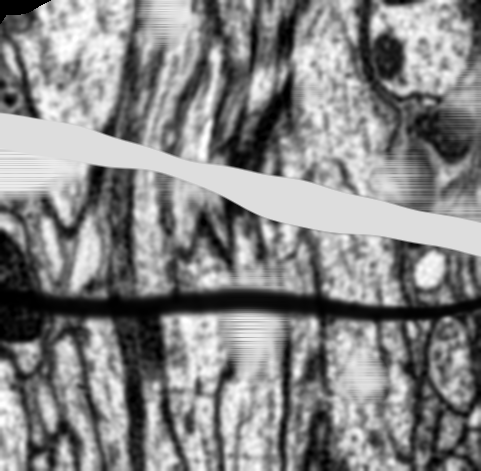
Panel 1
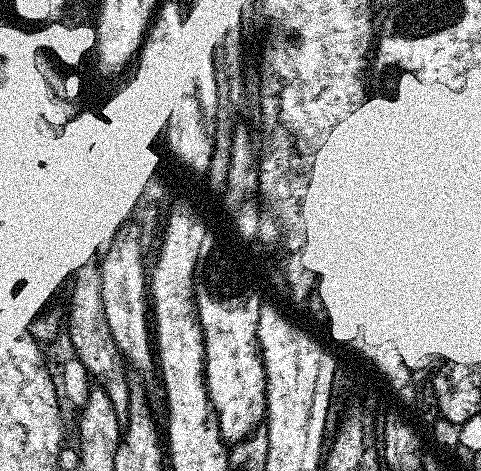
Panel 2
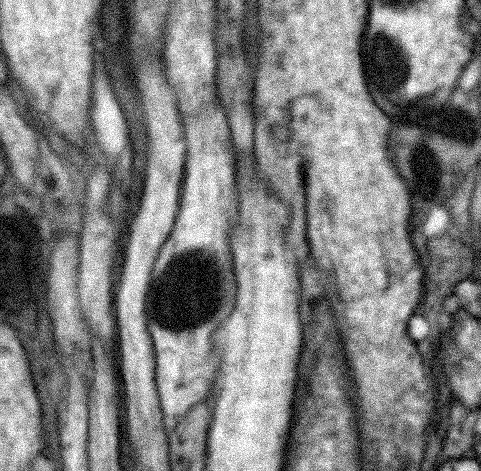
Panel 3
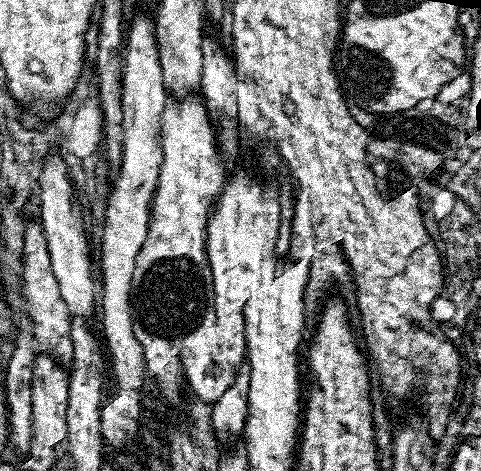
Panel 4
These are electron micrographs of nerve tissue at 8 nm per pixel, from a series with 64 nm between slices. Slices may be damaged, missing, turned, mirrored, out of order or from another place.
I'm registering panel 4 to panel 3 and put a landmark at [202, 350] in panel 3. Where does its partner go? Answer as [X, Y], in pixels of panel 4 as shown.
[225, 333]

